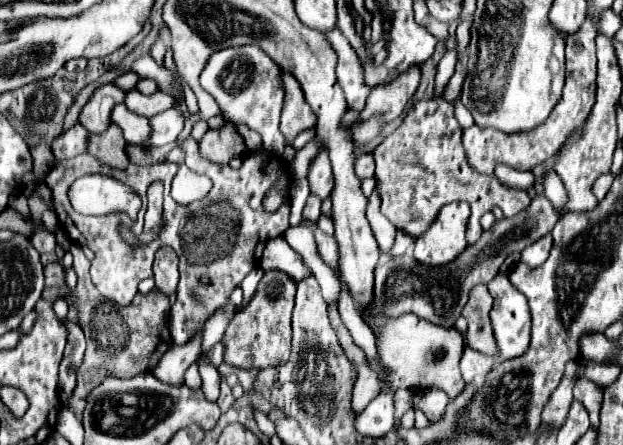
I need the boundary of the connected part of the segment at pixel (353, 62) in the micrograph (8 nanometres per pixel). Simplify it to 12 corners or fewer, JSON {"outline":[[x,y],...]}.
{"outline":[[338,28],[326,36],[338,54],[336,76],[348,106],[362,110],[372,86]]}

